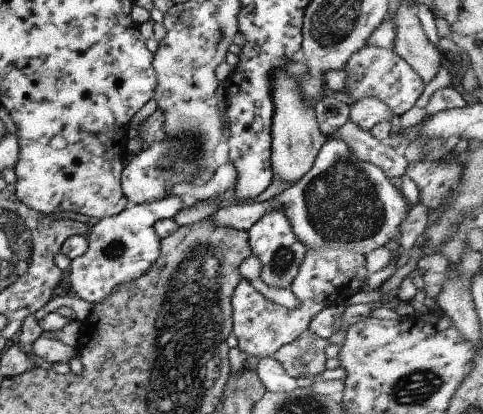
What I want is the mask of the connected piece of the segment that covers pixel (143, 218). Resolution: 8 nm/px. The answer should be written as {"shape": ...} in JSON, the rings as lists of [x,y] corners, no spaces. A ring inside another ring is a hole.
{"shape":[[[165,196],[155,201],[128,204],[117,215],[104,217],[89,224],[86,235],[87,250],[69,263],[69,287],[75,296],[95,304],[113,294],[117,287],[141,277],[159,257],[160,238],[153,231],[153,223],[175,217],[181,209],[189,207],[177,196]]]}

